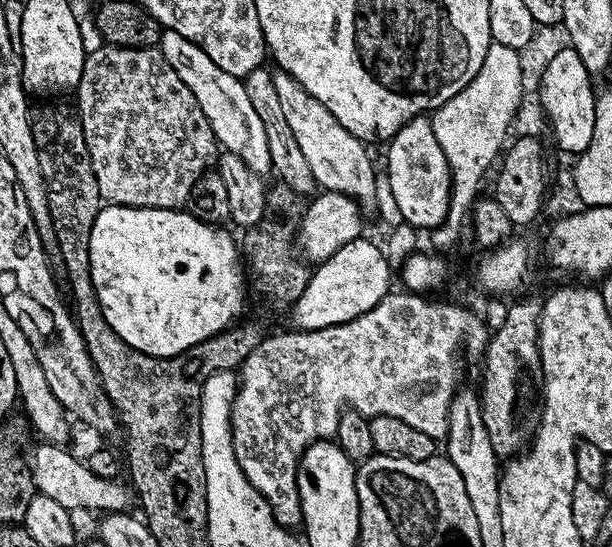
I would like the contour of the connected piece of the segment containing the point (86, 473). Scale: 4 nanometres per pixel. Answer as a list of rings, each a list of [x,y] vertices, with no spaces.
[[[46,441],[40,442],[40,447],[29,455],[31,476],[35,481],[36,492],[45,497],[53,497],[57,505],[67,511],[84,506],[94,513],[123,513],[133,503],[133,491],[126,482],[116,479],[102,479],[87,467],[86,462],[71,455],[66,446],[56,445]]]

